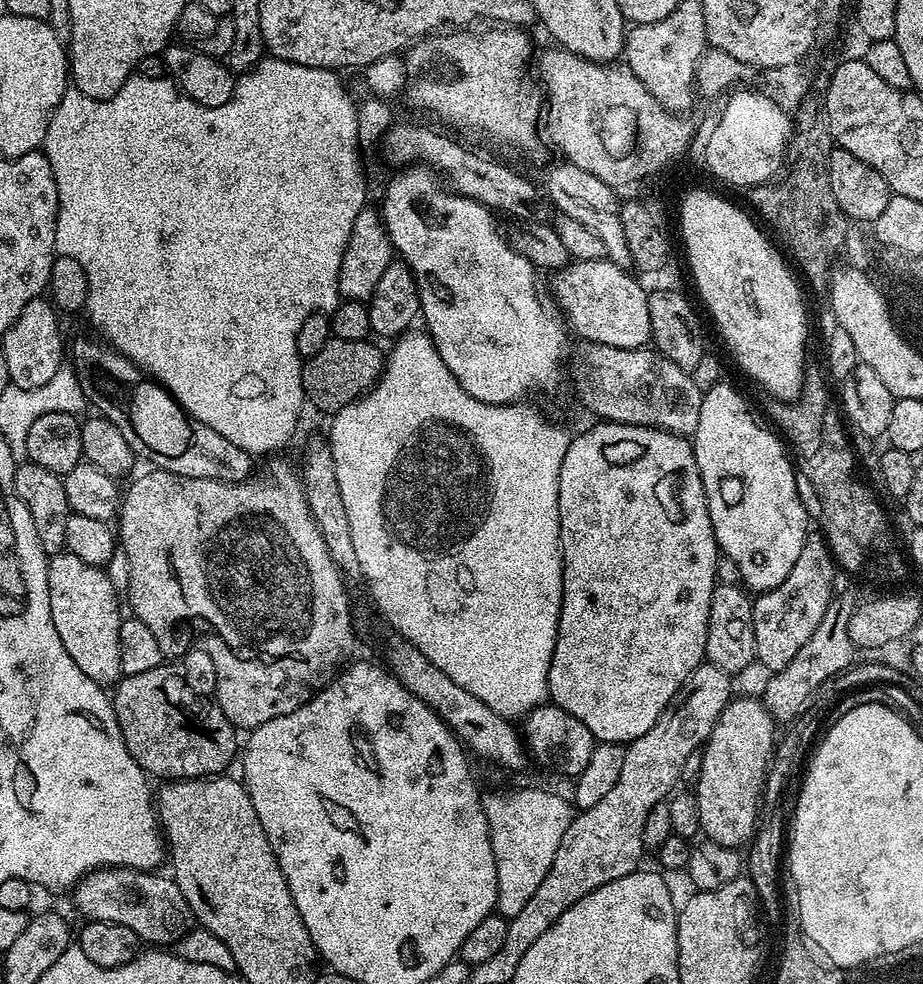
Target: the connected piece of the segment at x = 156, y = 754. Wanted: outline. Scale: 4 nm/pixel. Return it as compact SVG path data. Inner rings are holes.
M193 647L185 654L184 660L177 664L165 662L154 666L154 670L145 670L143 674L124 676L115 685L110 699L112 709L118 718L122 738L138 766L144 769L149 777L161 776L161 781L199 780L210 776L219 776L229 771L232 759L237 759L236 725L226 718L222 706L216 701L216 667L202 649Z

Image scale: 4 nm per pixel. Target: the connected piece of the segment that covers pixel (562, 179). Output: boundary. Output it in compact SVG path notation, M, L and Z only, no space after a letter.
M559 162L544 176L542 182L543 193L547 199L556 203L557 213L572 217L582 226L591 228L594 234L602 240L605 257L614 262L622 269L630 270L633 267L630 258L630 248L627 245L626 234L622 236L608 236L608 232L620 232L622 222L620 221L620 205L622 203L617 189L610 187L602 178L594 178L594 174L589 174L587 170L582 170L582 166L574 166L567 162Z

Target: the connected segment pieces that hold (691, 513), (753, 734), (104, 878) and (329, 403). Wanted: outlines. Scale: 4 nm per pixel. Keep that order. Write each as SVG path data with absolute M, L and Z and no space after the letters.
M596 422L593 428L581 436L573 435L568 441L566 458L562 458L562 470L558 474L558 518L560 519L560 550L564 554L564 593L558 622L558 638L554 646L554 658L550 662L548 695L551 703L574 714L597 741L605 744L623 744L642 738L650 726L668 708L668 703L690 678L698 665L705 663L706 634L710 622L710 602L717 586L716 562L718 549L714 526L710 522L708 499L704 483L696 465L696 455L691 443L665 429L646 425L630 425Z
M733 698L724 707L724 713L717 718L712 733L704 741L702 770L694 783L694 795L701 833L711 843L740 850L755 836L762 811L764 777L768 775L774 745L778 740L776 728L777 721L768 713L763 699Z
M97 868L82 877L74 889L76 908L85 921L101 920L130 926L148 946L172 946L190 928L190 913L175 879L139 868Z
M330 338L326 342L326 346L322 346L322 350L318 350L318 354L307 357L303 361L300 370L300 381L304 387L304 398L309 405L312 404L320 412L328 412L327 414L335 414L344 409L347 404L353 404L358 397L363 396L369 387L376 383L386 359L385 353L379 352L372 345L371 339L367 340L337 340Z

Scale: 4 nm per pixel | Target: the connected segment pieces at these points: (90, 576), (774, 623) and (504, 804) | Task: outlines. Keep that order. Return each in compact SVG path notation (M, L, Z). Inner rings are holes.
M65 550L48 561L48 589L50 618L54 618L54 630L58 630L62 646L66 646L66 654L74 658L74 666L78 666L78 670L82 670L82 674L86 674L86 678L90 678L95 684L115 685L122 676L118 658L122 600L116 587L110 582L107 571L90 566L82 562L82 558Z
M810 534L804 539L802 554L794 562L794 570L786 574L786 579L778 582L769 592L759 593L752 602L752 625L754 626L754 646L756 660L769 673L782 670L794 662L798 650L810 642L814 630L826 618L826 610L832 605L838 565L832 559L823 535Z
M516 788L513 792L492 792L483 797L498 870L495 911L499 915L517 916L522 906L530 902L534 890L538 890L542 878L546 878L558 846L562 846L562 834L566 834L574 815L573 805L565 800L556 792L543 792L540 788Z

